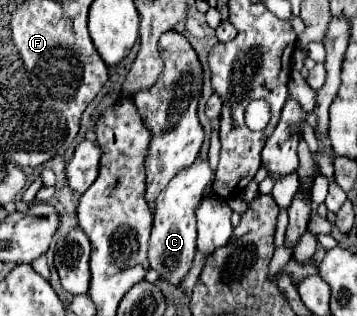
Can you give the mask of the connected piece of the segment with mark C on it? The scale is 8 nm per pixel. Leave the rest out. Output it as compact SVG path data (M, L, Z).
M195 162L191 168L185 168L175 176L163 192L157 196L155 204L155 224L149 240L149 266L159 272L161 280L167 280L173 286L181 286L191 264L195 258L195 238L197 238L197 224L195 224L195 208L199 204L199 198L203 198L203 192L207 184L211 182L213 172L209 168L209 162Z

